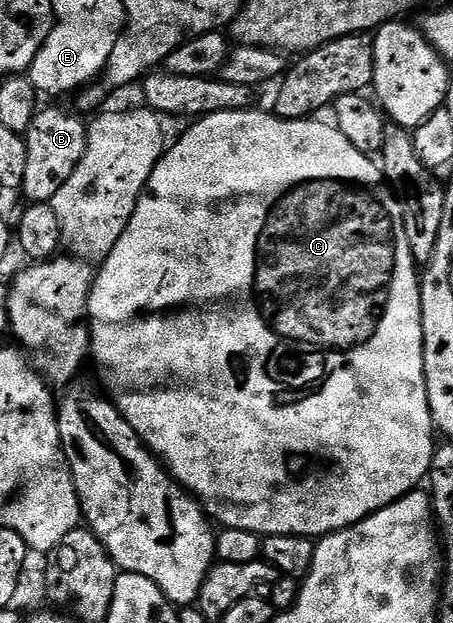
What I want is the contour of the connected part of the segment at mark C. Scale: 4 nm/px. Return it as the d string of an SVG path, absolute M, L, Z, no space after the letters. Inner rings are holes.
M235 108L235 109L234 109L234 110L230 110L230 111L229 111L229 112L215 112L215 113L214 113L214 114L210 114L210 115L209 115L209 116L202 116L202 117L199 117L199 119L197 119L197 120L196 120L196 121L195 121L195 123L193 123L193 124L196 124L196 125L194 125L194 126L193 126L193 128L192 128L192 129L190 129L190 130L189 130L189 132L188 132L188 133L186 133L186 134L185 134L185 136L184 136L184 137L182 137L182 138L181 138L181 140L180 140L180 141L178 141L178 142L177 142L177 144L176 144L176 145L174 145L174 146L173 146L173 148L172 148L172 145L171 145L171 147L169 147L169 148L168 148L168 149L167 149L167 151L165 151L165 153L164 153L164 155L163 155L163 156L161 156L161 157L160 157L160 160L159 160L159 162L158 162L158 163L157 163L157 164L156 164L156 168L155 168L155 170L153 170L153 172L152 172L152 173L151 173L151 174L150 174L150 178L149 178L149 179L148 179L148 184L147 184L147 186L146 186L146 187L144 187L144 192L143 192L143 193L142 193L142 194L141 194L141 196L140 196L140 201L139 201L139 202L138 202L138 203L137 203L137 208L136 208L136 209L135 209L135 210L134 210L134 214L133 214L133 217L132 217L132 218L130 218L130 222L129 222L129 225L128 225L128 226L126 226L126 230L124 230L124 231L123 231L123 232L122 232L122 236L121 236L121 237L120 237L120 238L118 238L118 242L117 242L117 244L116 244L116 245L115 245L115 246L114 246L114 248L113 248L113 249L112 249L112 250L110 250L110 254L109 254L109 256L108 256L108 257L106 257L106 258L105 258L105 260L103 260L103 263L101 263L101 264L100 264L100 265L99 265L99 268L98 268L98 271L97 271L97 272L96 272L96 273L95 273L95 276L94 276L94 279L93 279L93 282L92 282L92 292L91 292L91 293L90 293L90 295L89 295L89 296L88 296L88 322L89 322L89 325L90 325L90 327L91 327L91 330L92 330L92 350L91 350L91 353L90 353L90 356L91 356L91 359L92 359L92 360L93 360L93 361L95 361L95 360L97 360L97 362L98 362L98 363L100 363L100 376L101 376L101 378L102 378L102 379L104 379L104 384L105 384L105 386L106 386L106 387L108 387L108 392L109 392L109 393L108 393L108 392L107 392L107 395L108 395L108 396L109 396L109 397L110 397L110 399L111 399L111 401L112 401L112 403L113 403L113 404L115 404L115 405L116 405L116 408L117 408L117 410L119 410L119 412L120 412L120 413L121 413L121 414L122 414L122 418L126 418L126 422L130 422L130 426L131 426L131 427L132 427L132 428L133 428L133 430L134 430L134 431L136 431L136 433L137 433L137 434L138 434L138 438L139 438L139 439L140 439L140 441L141 441L141 442L143 442L143 444L144 444L144 447L145 447L145 448L147 448L147 449L148 449L148 451L149 451L149 452L151 452L151 453L152 453L152 455L153 455L153 456L155 456L155 457L156 457L156 459L157 459L157 460L159 460L159 461L160 461L160 463L161 463L161 465L163 465L163 467L164 467L164 468L165 468L165 469L166 469L166 471L167 471L167 473L168 473L168 475L169 475L169 476L171 476L171 477L172 477L172 479L173 479L173 480L175 480L175 481L176 481L176 483L177 483L177 484L179 484L179 485L180 485L180 487L181 487L181 488L183 488L183 489L184 489L184 491L185 491L185 492L187 492L187 493L189 493L189 494L191 494L191 495L192 495L192 496L193 496L193 497L195 497L195 499L196 499L196 500L197 500L197 501L200 501L200 502L203 502L203 503L204 503L204 504L205 504L205 505L207 505L207 508L206 508L206 512L207 512L207 515L208 515L208 516L209 516L209 517L211 517L211 519L212 519L212 520L213 520L213 521L215 521L215 523L216 523L216 524L217 524L217 525L220 525L220 526L223 526L223 527L226 527L226 528L237 528L237 529L238 529L238 530L250 530L250 531L251 531L251 532L257 532L257 534L258 534L258 535L260 535L260 537L261 537L261 538L263 538L263 537L266 537L266 536L273 536L273 535L274 535L274 534L294 534L294 535L295 535L295 536L310 536L310 537L313 537L313 538L319 538L319 537L322 537L322 536L329 536L329 535L330 535L330 534L331 534L331 533L332 533L332 532L337 532L337 531L338 531L338 530L342 530L342 529L343 529L343 528L349 528L349 527L350 527L350 526L354 526L354 525L355 525L355 524L357 524L357 523L358 523L358 522L362 522L362 521L363 521L363 520L364 520L364 519L365 519L365 518L366 518L366 517L367 517L367 516L369 516L369 515L370 515L370 514L374 514L374 513L375 513L375 512L377 512L377 511L378 511L378 510L382 510L382 509L383 509L383 508L385 508L385 507L386 507L386 506L388 506L388 505L390 505L390 504L393 504L393 502L395 502L395 501L396 501L396 500L400 500L400 499L401 499L401 497L403 497L403 496L405 496L405 495L406 495L406 494L407 494L407 492L411 492L411 491L413 491L413 490L416 490L416 489L419 489L419 488L420 488L420 487L421 487L421 484L422 484L422 481L423 481L423 480L424 480L424 479L425 479L425 476L426 476L426 475L427 475L427 473L428 473L428 466L429 466L429 464L430 464L430 462L431 462L431 461L432 461L432 454L433 454L433 451L434 451L434 443L433 443L433 444L432 444L432 436L433 436L433 437L434 437L434 429L433 429L433 426L432 426L432 419L431 419L431 418L430 418L430 402L429 402L429 401L428 401L428 399L427 399L427 398L426 398L426 374L425 374L425 373L424 373L424 367L423 367L423 366L422 366L422 306L421 306L421 305L420 305L420 277L419 277L419 275L418 275L418 265L417 265L417 263L416 263L416 260L415 260L415 259L414 259L414 257L412 257L412 251L411 251L411 250L410 250L410 242L406 242L406 226L402 226L402 210L401 210L401 209L400 209L400 207L399 207L399 206L398 206L398 202L397 202L397 201L396 201L396 198L395 198L395 195L394 195L394 193L393 193L393 191L392 191L392 189L391 189L391 188L389 188L389 187L388 187L388 185L387 185L387 184L385 184L385 183L384 183L384 174L383 174L383 172L381 172L381 171L380 171L380 166L379 166L379 163L377 163L377 161L376 161L376 160L375 160L375 159L373 159L373 157L370 157L370 156L367 156L367 155L366 155L366 154L362 154L362 153L361 153L361 152L360 152L360 151L358 151L358 149L357 149L357 148L355 148L355 147L354 147L354 146L350 146L350 142L349 142L349 141L348 141L348 139L346 139L346 137L345 137L345 136L343 136L343 134L342 134L342 133L340 133L340 132L339 132L339 130L337 130L337 129L336 129L336 128L331 128L331 127L330 127L330 126L322 126L322 125L321 125L321 123L319 123L319 122L316 122L316 121L314 121L314 120L312 120L312 119L311 119L311 118L307 118L307 119L302 119L302 120L283 120L283 118L281 118L281 117L278 117L278 116L276 116L276 115L275 115L275 114L273 114L273 113L272 113L272 112L271 112L271 111L268 111L268 110L267 110L267 112L252 112L252 111L253 111L253 110L249 110L249 109L248 109L248 108Z

